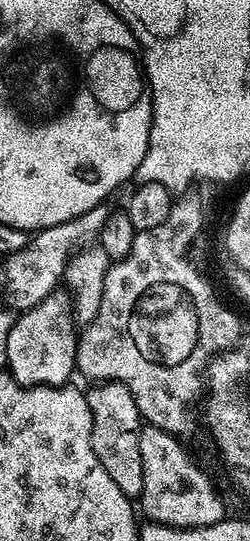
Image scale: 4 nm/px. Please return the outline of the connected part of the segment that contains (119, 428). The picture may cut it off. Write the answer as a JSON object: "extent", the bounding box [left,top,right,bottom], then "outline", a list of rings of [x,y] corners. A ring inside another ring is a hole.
{"extent":[86,382,144,500],"outline":[[[99,382],[86,391],[88,409],[92,413],[92,449],[100,457],[100,465],[108,469],[108,477],[116,481],[120,493],[137,500],[144,489],[144,461],[140,461],[140,433],[144,420],[132,393],[123,383]]]}

